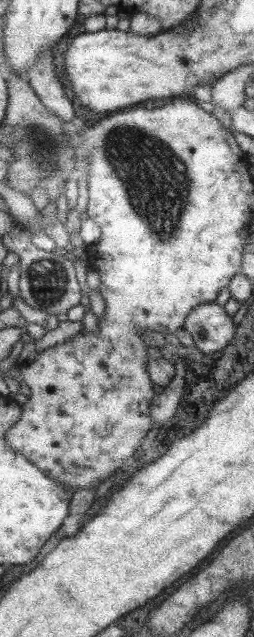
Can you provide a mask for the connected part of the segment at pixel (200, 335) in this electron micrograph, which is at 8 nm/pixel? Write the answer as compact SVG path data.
M216 302L194 307L186 317L184 328L191 333L194 345L203 353L223 349L237 333L232 317Z

